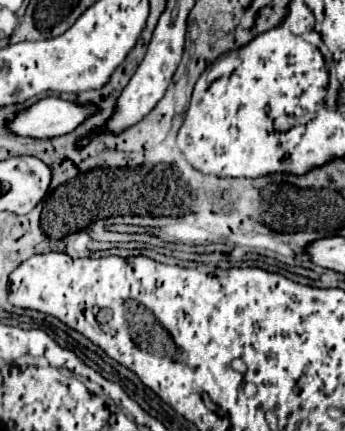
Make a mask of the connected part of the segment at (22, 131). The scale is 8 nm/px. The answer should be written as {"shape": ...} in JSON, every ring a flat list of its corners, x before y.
{"shape":[[48,96,38,100,32,108,22,110,8,128,20,136,54,138,72,132,84,118,94,114,94,106,76,106,72,102]]}

